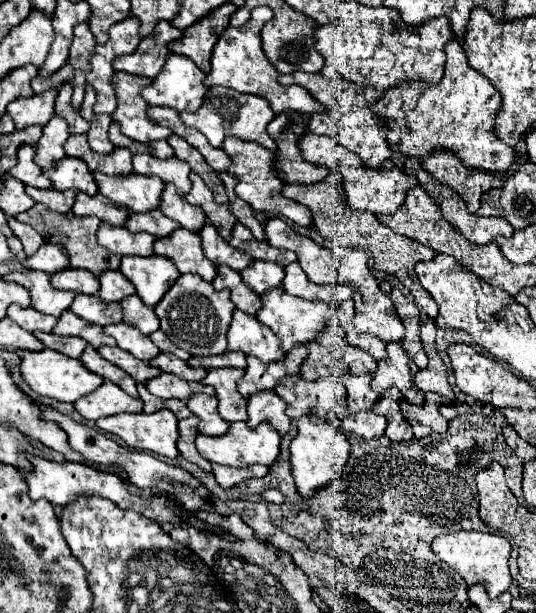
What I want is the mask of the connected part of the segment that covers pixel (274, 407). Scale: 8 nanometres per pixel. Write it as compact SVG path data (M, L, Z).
M260 392L260 396L248 398L248 426L256 428L260 422L270 422L280 436L290 430L290 416L286 414L286 404L274 392Z

